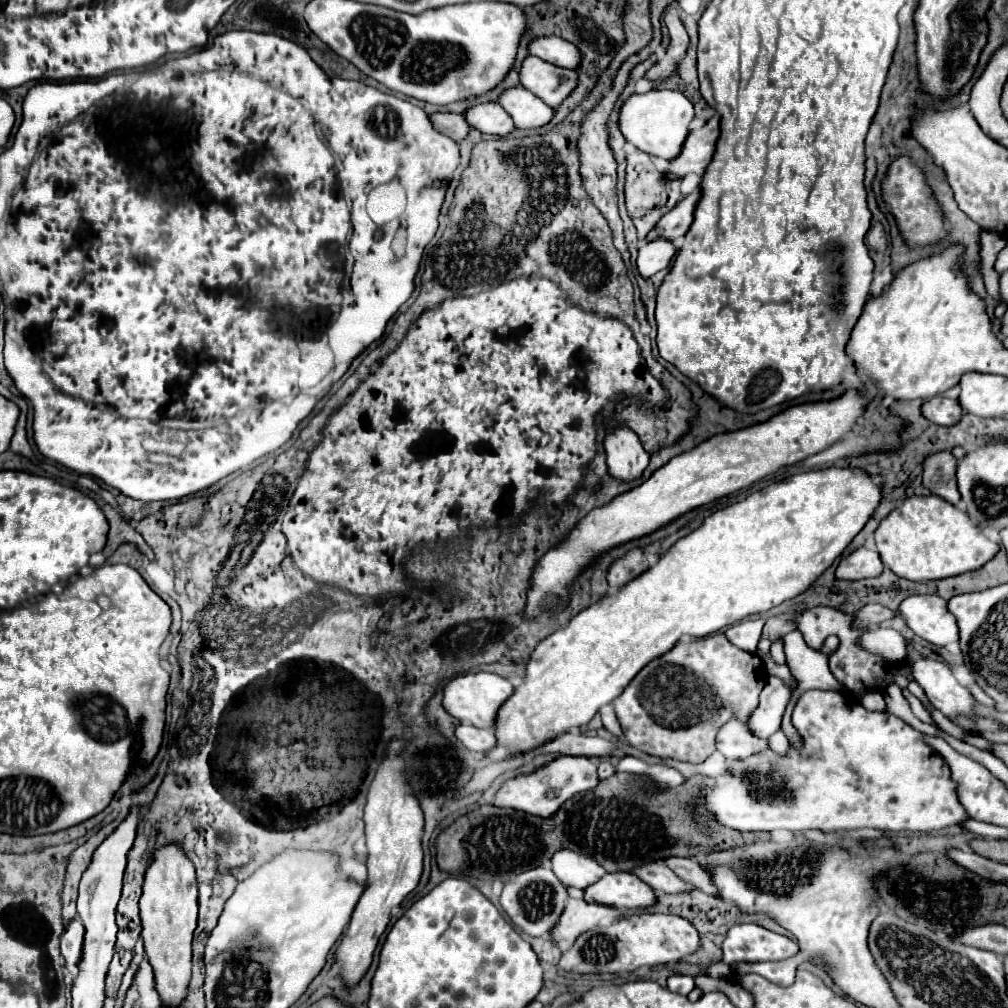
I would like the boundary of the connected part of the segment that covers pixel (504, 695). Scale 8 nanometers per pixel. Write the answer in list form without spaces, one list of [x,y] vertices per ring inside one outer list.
[[[477,672],[477,674],[463,674],[453,678],[443,688],[443,708],[447,714],[457,718],[463,724],[471,724],[477,728],[493,728],[495,716],[499,706],[513,694],[513,686],[503,676],[491,672]]]

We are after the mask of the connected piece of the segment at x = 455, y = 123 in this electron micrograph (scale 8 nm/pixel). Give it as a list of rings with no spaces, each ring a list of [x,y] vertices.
[[[435,112],[435,114],[429,114],[429,120],[437,132],[453,138],[455,142],[461,142],[469,132],[469,124],[465,122],[465,118],[461,114]]]

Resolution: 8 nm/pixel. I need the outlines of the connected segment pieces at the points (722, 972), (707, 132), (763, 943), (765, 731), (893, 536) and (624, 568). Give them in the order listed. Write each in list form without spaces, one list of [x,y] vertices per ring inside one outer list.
[[[716,962],[711,964],[707,970],[707,975],[716,979],[727,979],[727,977],[732,974],[731,968],[729,965],[722,962]]]
[[[715,114],[703,128],[689,132],[679,156],[671,160],[671,166],[665,172],[665,180],[679,180],[687,174],[703,176],[707,164],[713,158],[717,138],[719,138],[719,116]]]
[[[737,924],[729,928],[723,944],[723,960],[733,962],[767,962],[785,960],[799,952],[797,942],[787,936],[765,930],[757,924]]]
[[[770,676],[761,692],[755,714],[749,716],[751,734],[767,740],[773,732],[777,732],[790,697],[789,687],[778,677]]]
[[[911,496],[903,500],[875,530],[877,552],[897,576],[923,582],[971,572],[989,562],[999,546],[959,508],[939,496]]]
[[[631,550],[627,556],[623,556],[621,560],[613,562],[607,574],[607,582],[613,590],[623,588],[625,584],[629,584],[631,580],[635,580],[635,576],[643,574],[647,570],[647,558],[641,550]]]

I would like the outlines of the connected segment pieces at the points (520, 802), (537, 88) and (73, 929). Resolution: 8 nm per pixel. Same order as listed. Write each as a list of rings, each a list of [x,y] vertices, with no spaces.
[[[561,754],[557,760],[553,760],[551,764],[543,766],[541,770],[537,770],[529,776],[517,776],[513,780],[507,780],[501,786],[501,790],[497,792],[493,804],[501,806],[501,808],[515,808],[515,810],[529,812],[533,816],[547,818],[547,816],[555,814],[565,800],[569,800],[571,796],[575,796],[579,792],[587,792],[587,790],[595,788],[597,784],[599,784],[597,766],[587,756]]]
[[[527,56],[521,62],[519,80],[521,86],[531,90],[547,106],[557,108],[563,98],[575,88],[577,74],[575,70],[549,64],[545,60],[539,60],[537,56]]]
[[[73,918],[69,924],[65,924],[63,936],[61,936],[61,954],[65,956],[65,962],[69,968],[77,968],[77,962],[81,960],[83,932],[85,928],[79,918]]]

